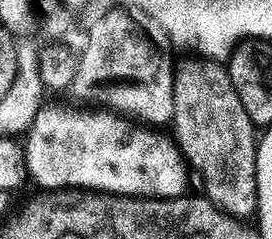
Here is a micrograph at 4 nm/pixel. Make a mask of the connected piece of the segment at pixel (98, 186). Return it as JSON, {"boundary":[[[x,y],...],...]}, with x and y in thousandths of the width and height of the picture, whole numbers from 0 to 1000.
{"boundary":[[[158,448],[114,519],[92,573],[92,724],[158,799],[283,791],[342,808],[415,808],[460,824],[610,833],[669,824],[691,803],[695,695],[647,594],[599,556],[478,523],[478,502],[441,494],[419,469],[316,473],[305,456],[180,456]]]}

